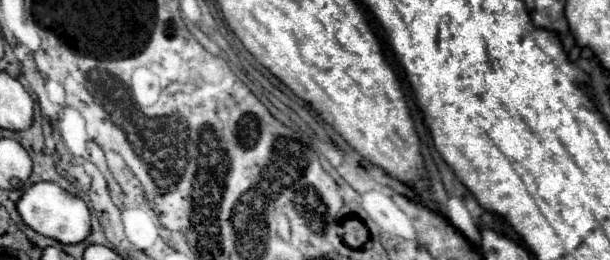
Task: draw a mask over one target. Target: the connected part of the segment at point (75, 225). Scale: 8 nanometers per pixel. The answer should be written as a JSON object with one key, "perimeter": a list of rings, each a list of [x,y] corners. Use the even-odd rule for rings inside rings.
{"perimeter":[[[36,182],[32,184],[16,202],[16,210],[22,216],[24,224],[36,230],[42,236],[58,240],[60,244],[82,242],[90,234],[90,212],[82,198],[66,192],[54,182]]]}

